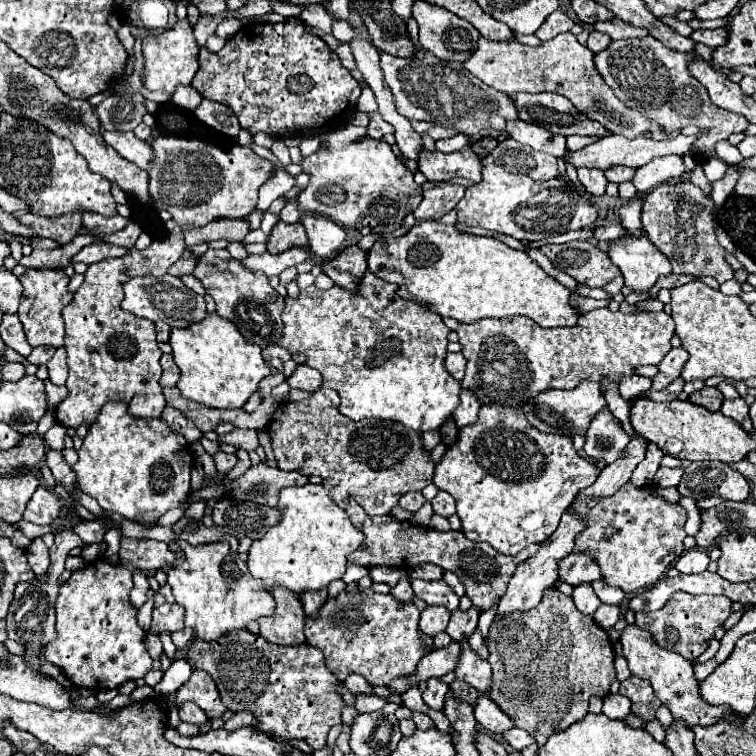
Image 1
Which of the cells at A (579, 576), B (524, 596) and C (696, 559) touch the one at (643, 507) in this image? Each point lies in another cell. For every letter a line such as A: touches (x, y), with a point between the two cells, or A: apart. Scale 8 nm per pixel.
A: touches (593, 560)
B: touches (582, 530)
C: touches (678, 556)

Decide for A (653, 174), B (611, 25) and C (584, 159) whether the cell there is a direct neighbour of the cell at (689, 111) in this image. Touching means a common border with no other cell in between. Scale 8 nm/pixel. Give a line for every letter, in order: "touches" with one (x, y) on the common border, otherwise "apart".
A: apart
B: touches (630, 38)
C: touches (694, 142)

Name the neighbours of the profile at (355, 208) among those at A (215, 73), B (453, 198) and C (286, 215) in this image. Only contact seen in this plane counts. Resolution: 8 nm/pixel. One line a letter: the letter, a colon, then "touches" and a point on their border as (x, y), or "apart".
A: touches (330, 131)
B: touches (419, 203)
C: touches (298, 206)

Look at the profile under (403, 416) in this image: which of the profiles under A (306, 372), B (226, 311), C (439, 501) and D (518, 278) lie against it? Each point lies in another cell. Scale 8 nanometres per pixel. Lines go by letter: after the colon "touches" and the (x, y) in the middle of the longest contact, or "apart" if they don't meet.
A: touches (317, 370)
B: touches (282, 320)
C: apart
D: touches (404, 298)

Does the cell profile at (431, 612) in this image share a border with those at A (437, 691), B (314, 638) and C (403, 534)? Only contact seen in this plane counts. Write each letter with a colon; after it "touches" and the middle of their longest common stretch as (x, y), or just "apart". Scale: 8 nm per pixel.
A: apart
B: touches (418, 621)
C: apart

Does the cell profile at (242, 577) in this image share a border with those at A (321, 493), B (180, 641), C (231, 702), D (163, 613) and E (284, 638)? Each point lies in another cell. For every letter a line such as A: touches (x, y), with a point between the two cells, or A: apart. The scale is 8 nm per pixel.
A: touches (255, 577)
B: touches (192, 629)
C: touches (219, 637)
D: touches (184, 612)
E: touches (274, 608)

